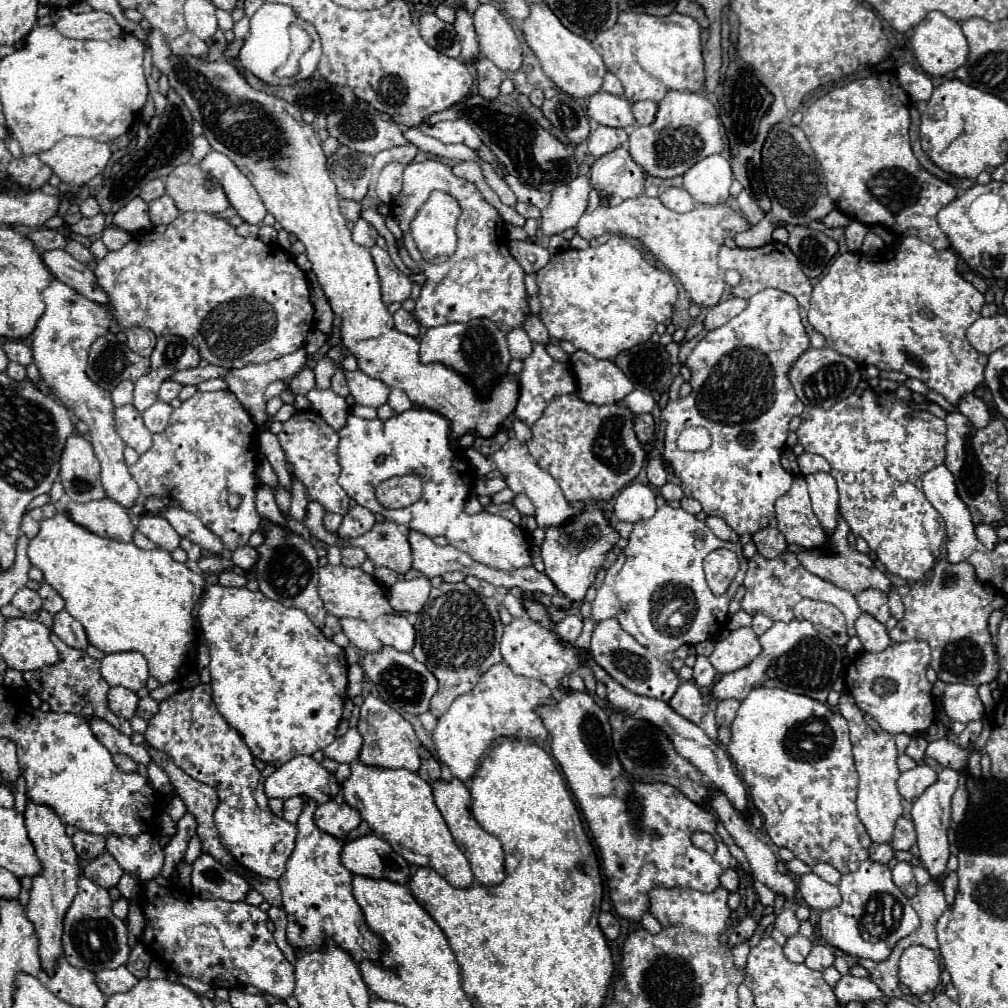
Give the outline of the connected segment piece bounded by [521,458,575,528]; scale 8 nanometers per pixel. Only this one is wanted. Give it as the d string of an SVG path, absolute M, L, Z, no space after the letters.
M529 458L523 460L523 464L525 470L521 472L521 484L535 506L535 520L539 528L563 526L565 522L569 522L575 512L563 498L559 484Z

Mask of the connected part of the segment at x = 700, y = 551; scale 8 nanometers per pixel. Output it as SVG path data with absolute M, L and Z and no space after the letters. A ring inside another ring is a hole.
M665 504L663 508L657 510L653 518L641 520L633 526L629 544L625 546L623 554L627 560L621 572L617 574L613 586L619 598L617 600L619 610L633 614L641 634L651 642L649 650L655 656L675 652L683 644L695 646L699 642L715 638L715 634L721 632L721 628L727 622L729 600L733 598L735 590L743 584L745 570L747 570L747 560L743 556L743 546L739 542L719 540L705 522L697 520L697 516L687 514L683 508L671 508L669 504ZM717 548L733 550L741 560L739 572L723 596L715 596L709 590L701 568L703 558ZM683 598L687 598L685 604L677 606L677 602L683 602ZM677 610L683 616L687 616L687 620L681 628L671 628L667 624L667 618Z

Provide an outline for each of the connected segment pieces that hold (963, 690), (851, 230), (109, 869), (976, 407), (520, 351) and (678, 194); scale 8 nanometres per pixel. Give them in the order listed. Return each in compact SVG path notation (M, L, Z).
M947 684L943 692L945 714L955 722L971 722L983 718L983 702L979 700L977 688L969 684Z
M853 220L853 222L845 228L847 250L849 250L849 252L859 252L859 248L861 248L861 244L863 244L867 232L869 232L869 226L865 226L865 224Z
M107 852L105 854L101 854L101 856L97 856L95 860L91 860L87 866L85 866L85 870L83 870L83 874L89 878L89 880L93 880L95 884L101 884L103 888L115 888L117 886L117 882L119 882L119 878L123 876L123 870L121 870L121 866L113 860L113 856L109 856Z
M965 394L959 400L957 410L963 416L967 416L975 428L985 428L989 424L989 420L991 420L991 414L987 410L987 404L981 398L977 398L975 394Z
M513 328L507 332L507 342L509 342L509 350L511 350L511 358L523 360L525 356L529 356L531 352L531 340L525 334L523 328Z
M675 186L667 188L665 192L661 192L661 194L659 194L659 200L661 200L667 208L671 208L671 210L675 210L675 212L689 212L689 210L693 210L693 206L695 206L693 198L691 198L683 188L675 188Z

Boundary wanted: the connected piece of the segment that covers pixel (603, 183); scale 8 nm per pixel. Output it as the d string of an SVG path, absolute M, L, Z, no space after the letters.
M621 146L595 160L589 174L593 188L599 192L599 196L607 196L611 206L637 198L645 192L645 172L631 158L627 146Z

